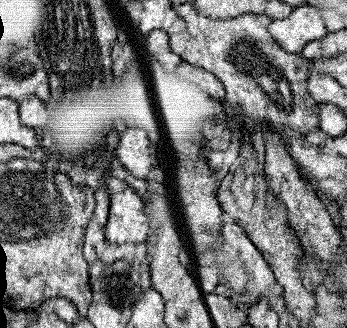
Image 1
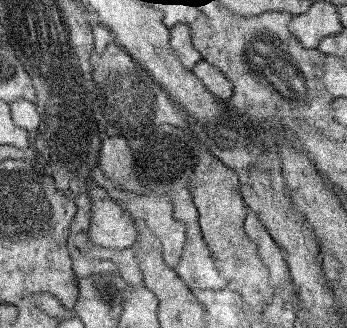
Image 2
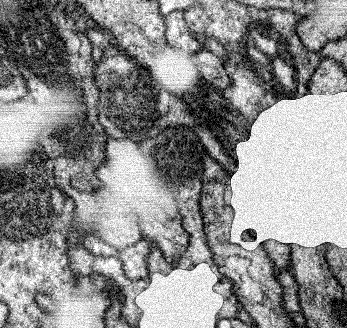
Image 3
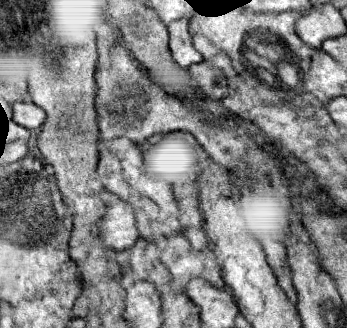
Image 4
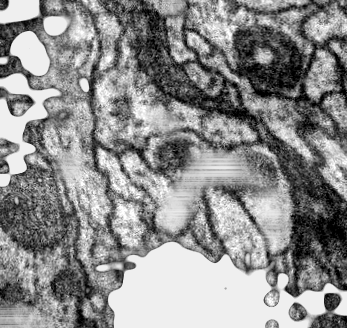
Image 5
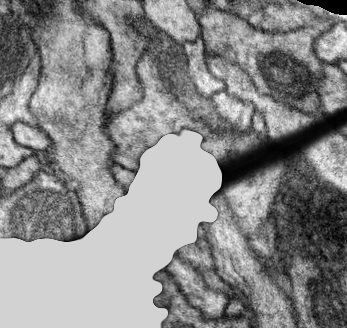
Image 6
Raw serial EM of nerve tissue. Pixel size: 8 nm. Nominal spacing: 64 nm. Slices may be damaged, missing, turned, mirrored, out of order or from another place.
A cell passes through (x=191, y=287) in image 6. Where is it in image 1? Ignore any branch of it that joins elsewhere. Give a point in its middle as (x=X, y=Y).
(x=226, y=321)

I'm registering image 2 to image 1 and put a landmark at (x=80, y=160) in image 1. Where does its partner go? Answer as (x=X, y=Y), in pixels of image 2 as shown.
(x=66, y=164)

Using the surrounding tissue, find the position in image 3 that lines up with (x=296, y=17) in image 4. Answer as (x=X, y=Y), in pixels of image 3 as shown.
(x=300, y=19)

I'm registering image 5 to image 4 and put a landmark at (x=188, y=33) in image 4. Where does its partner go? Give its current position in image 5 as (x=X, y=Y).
(x=182, y=30)

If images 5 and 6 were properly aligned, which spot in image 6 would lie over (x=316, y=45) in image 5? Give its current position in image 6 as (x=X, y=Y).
(x=327, y=64)

